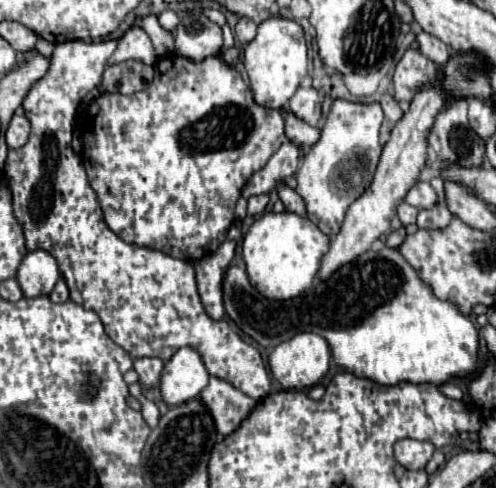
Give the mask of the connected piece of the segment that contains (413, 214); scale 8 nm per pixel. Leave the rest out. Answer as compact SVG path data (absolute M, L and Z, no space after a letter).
M401 203L401 205L399 205L399 209L397 209L397 217L401 219L401 223L403 223L403 225L415 223L415 219L417 219L417 209L415 209L415 207L411 207L411 205L407 205L407 203Z

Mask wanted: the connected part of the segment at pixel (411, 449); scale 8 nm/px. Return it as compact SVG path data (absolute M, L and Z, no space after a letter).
M401 439L395 443L395 461L405 469L425 469L435 447L427 441Z

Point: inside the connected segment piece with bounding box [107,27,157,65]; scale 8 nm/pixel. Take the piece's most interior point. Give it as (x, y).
(135, 44)

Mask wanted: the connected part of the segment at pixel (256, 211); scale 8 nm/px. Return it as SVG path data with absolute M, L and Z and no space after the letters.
M257 195L257 197L249 197L249 209L247 213L249 215L261 215L265 211L269 203L269 195Z

